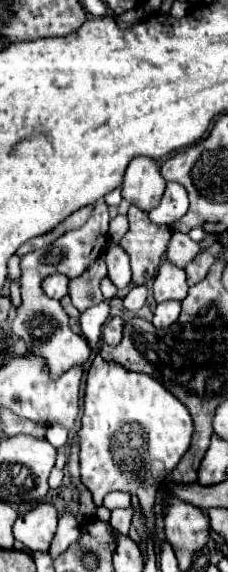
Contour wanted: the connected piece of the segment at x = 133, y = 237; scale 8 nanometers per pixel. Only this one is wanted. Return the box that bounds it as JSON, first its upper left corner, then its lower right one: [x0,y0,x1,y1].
[120,206,172,284]

